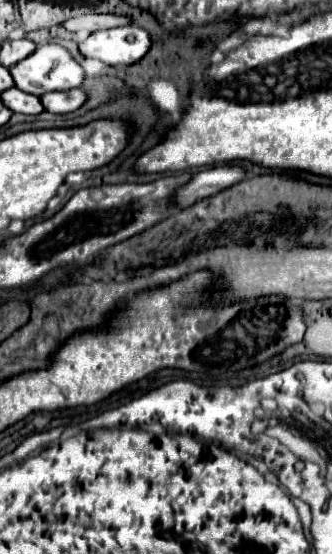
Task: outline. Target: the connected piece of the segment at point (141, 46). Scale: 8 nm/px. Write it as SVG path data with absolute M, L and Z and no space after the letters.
M129 25L91 33L91 37L79 43L79 51L83 57L93 57L107 65L131 65L147 53L149 45L147 31Z

